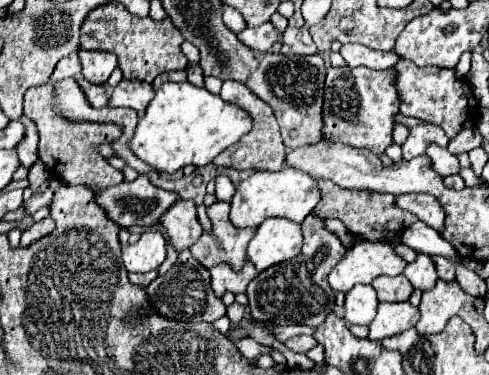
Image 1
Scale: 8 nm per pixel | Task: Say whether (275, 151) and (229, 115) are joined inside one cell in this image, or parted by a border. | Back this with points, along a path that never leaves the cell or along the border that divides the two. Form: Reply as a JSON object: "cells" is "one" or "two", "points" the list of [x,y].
{"cells":"two","points":[[211,163],[229,146],[235,145],[239,138],[247,135],[247,132],[250,132],[252,128],[252,118],[238,106],[225,102],[219,95]]}

